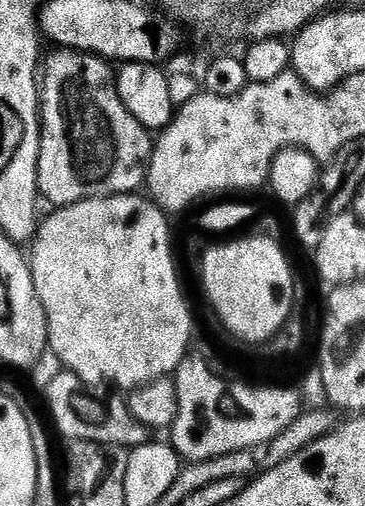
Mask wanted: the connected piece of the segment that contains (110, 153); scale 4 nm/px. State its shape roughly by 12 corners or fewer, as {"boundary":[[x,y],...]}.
{"boundary":[[104,57],[43,65],[37,192],[136,194],[155,144]]}

